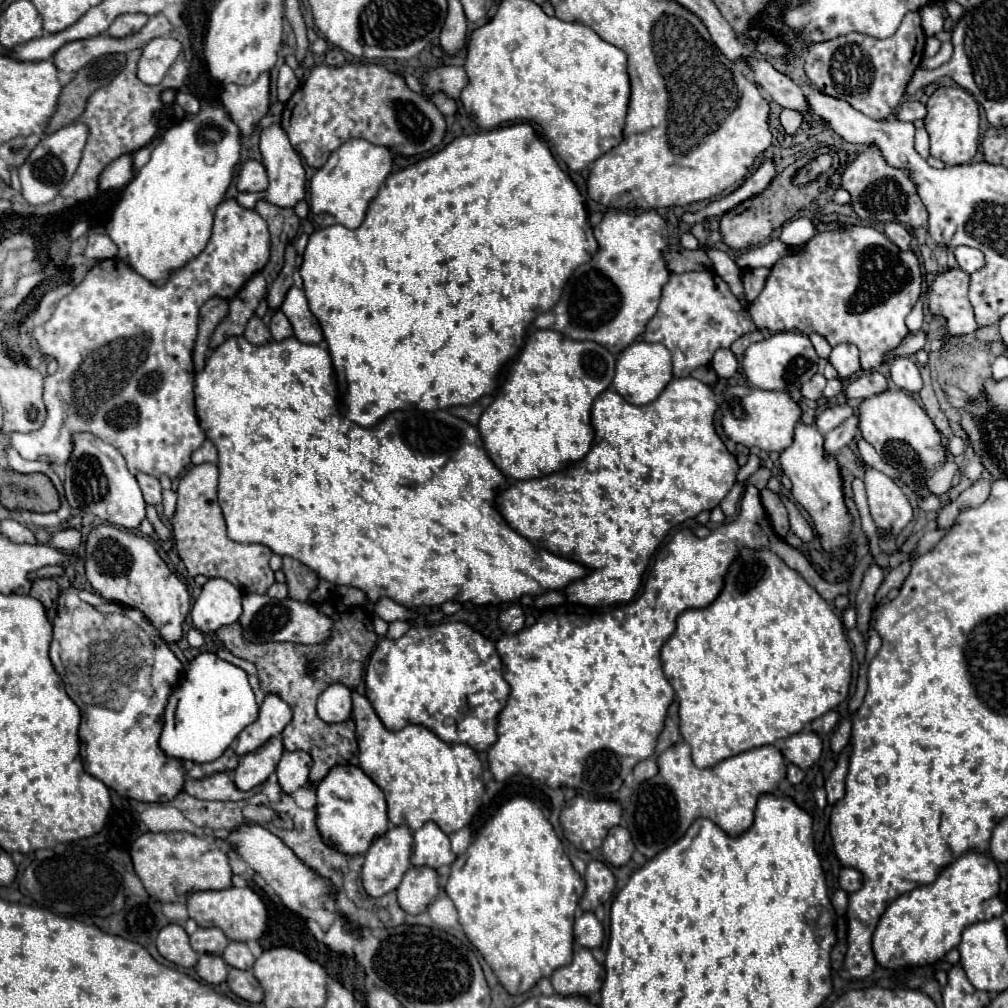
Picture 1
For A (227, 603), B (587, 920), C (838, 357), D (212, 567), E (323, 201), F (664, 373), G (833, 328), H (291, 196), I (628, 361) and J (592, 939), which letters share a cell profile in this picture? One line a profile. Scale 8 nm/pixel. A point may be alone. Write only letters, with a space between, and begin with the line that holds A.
A
B J
C
D
E
F I
G
H

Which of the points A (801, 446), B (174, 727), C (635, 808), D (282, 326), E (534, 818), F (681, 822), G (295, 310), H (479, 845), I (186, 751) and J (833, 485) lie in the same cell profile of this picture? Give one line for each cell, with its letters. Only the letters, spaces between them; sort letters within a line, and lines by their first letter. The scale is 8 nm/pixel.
A J
B I
C F
D
E H
G

